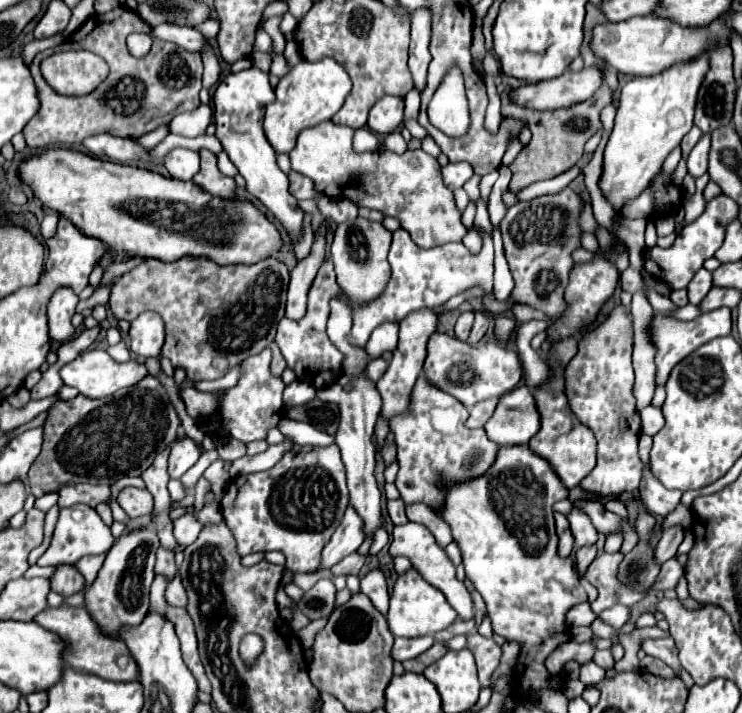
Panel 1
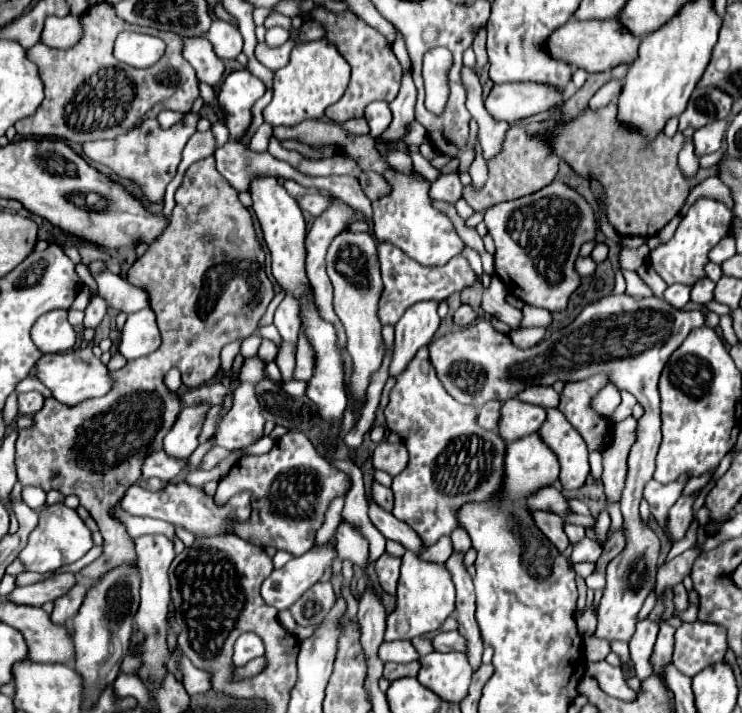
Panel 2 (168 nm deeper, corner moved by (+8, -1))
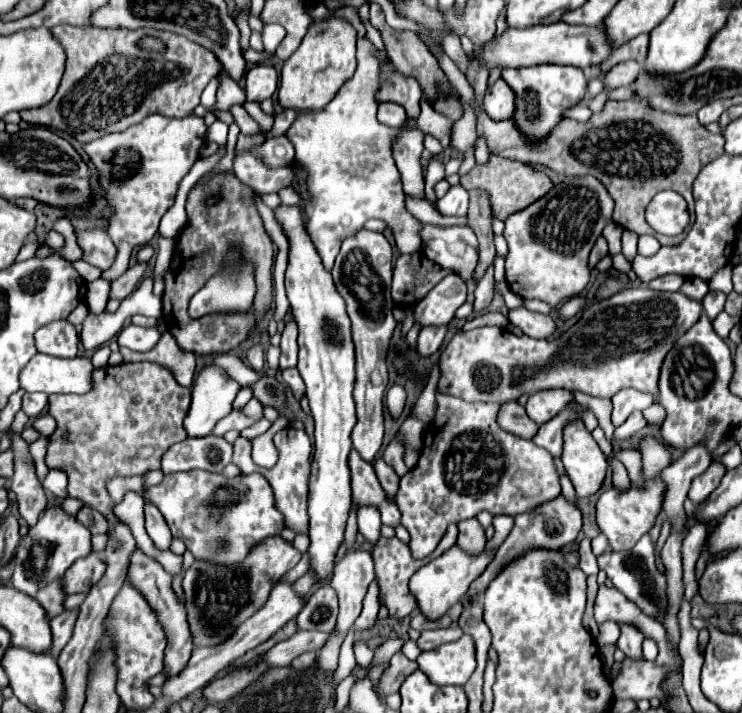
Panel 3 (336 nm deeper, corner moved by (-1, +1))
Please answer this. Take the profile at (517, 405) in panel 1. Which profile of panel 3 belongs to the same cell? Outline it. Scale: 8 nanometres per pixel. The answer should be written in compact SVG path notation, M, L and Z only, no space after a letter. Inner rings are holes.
M568 389L540 391L540 393L530 395L530 399L526 403L526 413L534 423L542 425L542 423L550 421L552 417L556 417L572 399L574 399L574 393Z

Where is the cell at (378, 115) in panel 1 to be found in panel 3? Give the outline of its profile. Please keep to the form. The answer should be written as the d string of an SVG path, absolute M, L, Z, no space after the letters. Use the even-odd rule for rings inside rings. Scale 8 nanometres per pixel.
M380 103L378 107L378 121L390 127L402 127L408 121L408 115L402 105L396 103Z

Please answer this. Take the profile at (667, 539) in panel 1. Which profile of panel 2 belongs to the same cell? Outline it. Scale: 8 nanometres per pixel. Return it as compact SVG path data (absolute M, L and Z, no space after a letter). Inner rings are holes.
M681 497L669 511L669 519L667 519L667 535L673 543L677 543L679 539L685 537L685 531L693 519L691 513L691 505L693 505L693 497Z

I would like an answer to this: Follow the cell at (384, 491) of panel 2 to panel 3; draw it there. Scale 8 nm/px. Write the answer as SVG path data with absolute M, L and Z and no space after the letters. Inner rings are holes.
M380 457L376 463L374 463L374 469L376 469L376 475L378 475L378 481L382 485L382 489L386 491L386 495L396 495L398 491L398 481L400 477L394 473L394 469L390 465L384 463L384 459Z

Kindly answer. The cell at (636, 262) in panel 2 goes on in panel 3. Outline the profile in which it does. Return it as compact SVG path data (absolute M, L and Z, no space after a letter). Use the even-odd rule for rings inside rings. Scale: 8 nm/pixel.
M622 229L622 255L628 261L632 261L636 257L636 243L638 243L638 235L628 229Z

